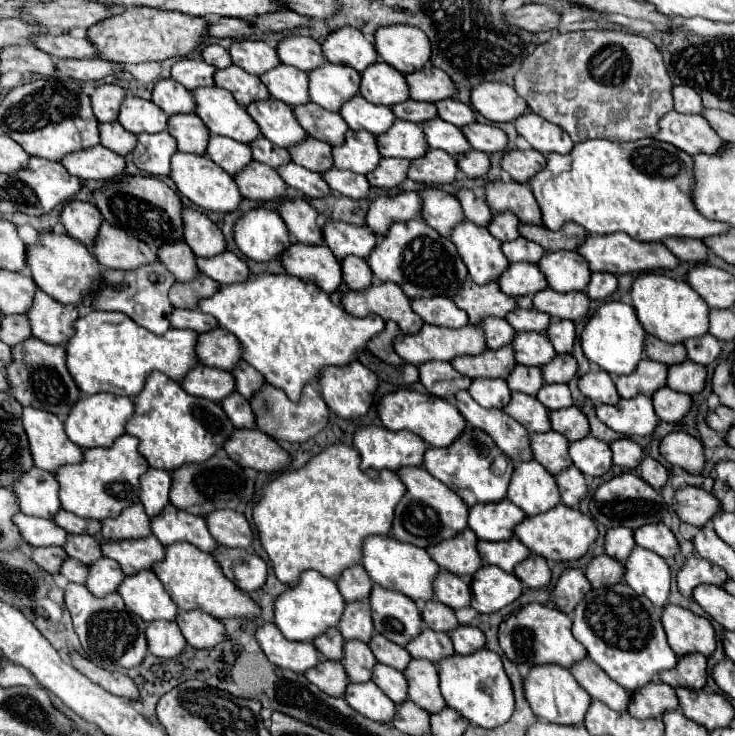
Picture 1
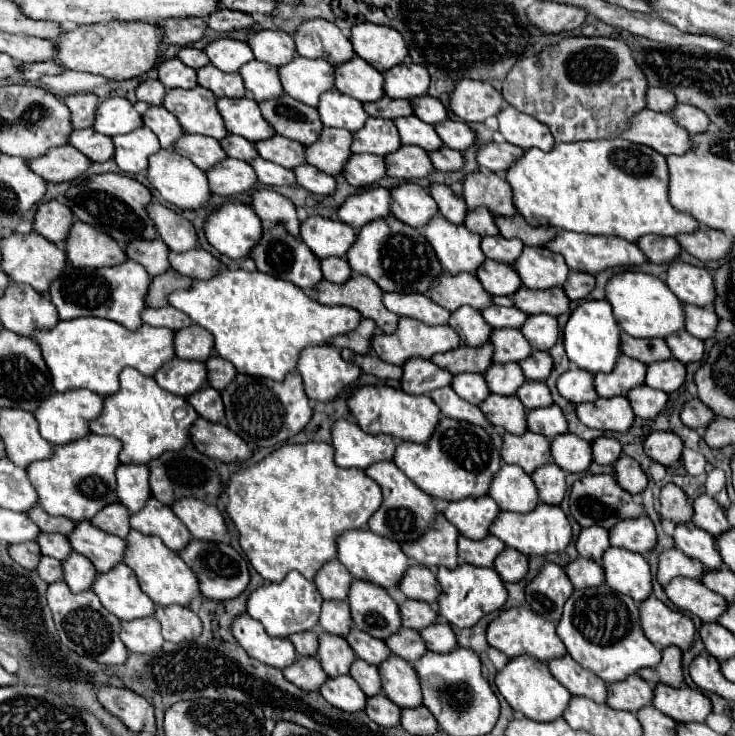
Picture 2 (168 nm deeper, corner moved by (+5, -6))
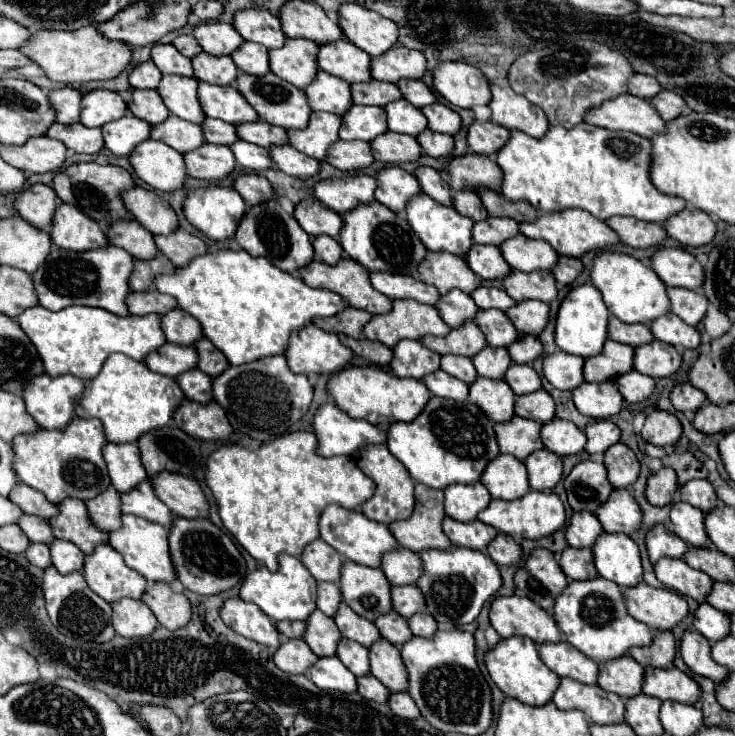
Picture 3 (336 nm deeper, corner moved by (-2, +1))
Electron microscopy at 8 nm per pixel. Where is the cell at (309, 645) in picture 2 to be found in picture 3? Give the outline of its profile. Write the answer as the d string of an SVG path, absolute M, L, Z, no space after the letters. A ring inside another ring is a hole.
M284 621L284 623L276 623L276 629L282 637L286 639L296 639L296 637L302 637L304 629L306 629L306 623L300 623L300 621Z

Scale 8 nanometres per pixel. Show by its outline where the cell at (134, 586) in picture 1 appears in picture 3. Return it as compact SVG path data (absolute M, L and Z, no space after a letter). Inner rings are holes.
M98 545L92 555L84 557L82 575L88 587L108 603L122 597L140 599L148 585L138 571L126 567L122 555L110 545Z

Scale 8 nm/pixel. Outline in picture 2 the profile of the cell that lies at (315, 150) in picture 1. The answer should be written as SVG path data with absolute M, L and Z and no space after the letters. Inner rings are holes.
M273 136L265 142L257 142L255 148L257 148L261 158L275 162L283 168L293 170L301 164L307 164L305 162L305 146L299 142L293 142L289 138L283 138L283 136Z

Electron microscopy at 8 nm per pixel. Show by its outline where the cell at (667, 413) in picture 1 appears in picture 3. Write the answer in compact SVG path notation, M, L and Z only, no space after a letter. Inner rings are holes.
M628 371L628 375L620 375L614 383L616 383L620 395L624 397L624 401L628 401L628 403L638 403L638 401L648 399L656 387L652 377L642 375L638 371Z

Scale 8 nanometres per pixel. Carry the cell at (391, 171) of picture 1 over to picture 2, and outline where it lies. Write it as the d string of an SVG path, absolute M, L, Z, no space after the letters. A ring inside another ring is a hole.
M353 154L343 170L343 176L347 178L347 182L357 188L373 186L385 174L387 174L385 160L373 154Z

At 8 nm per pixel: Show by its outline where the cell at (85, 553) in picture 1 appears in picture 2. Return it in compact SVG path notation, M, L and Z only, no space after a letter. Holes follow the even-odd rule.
M41 534L37 538L37 544L41 546L43 556L53 556L61 562L73 552L73 548L69 546L69 540L65 536L59 536L59 534Z

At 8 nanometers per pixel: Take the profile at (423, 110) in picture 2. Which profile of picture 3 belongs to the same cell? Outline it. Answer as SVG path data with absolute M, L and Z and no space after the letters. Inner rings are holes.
M400 79L398 89L402 93L402 97L412 103L414 107L424 107L424 105L432 105L436 103L434 93L420 81L420 79Z

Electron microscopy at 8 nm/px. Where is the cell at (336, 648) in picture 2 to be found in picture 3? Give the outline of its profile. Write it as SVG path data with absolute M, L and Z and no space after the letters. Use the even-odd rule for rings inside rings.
M312 611L312 615L306 619L308 631L304 631L304 639L308 647L318 655L318 657L328 657L336 655L336 645L342 639L336 623L332 617L324 615L322 611Z

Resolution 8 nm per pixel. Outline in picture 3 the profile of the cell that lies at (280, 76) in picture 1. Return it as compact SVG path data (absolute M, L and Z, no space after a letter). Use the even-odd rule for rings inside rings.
M244 41L236 51L232 51L232 61L236 67L250 75L266 75L268 67L268 49L264 45L256 45L252 41Z

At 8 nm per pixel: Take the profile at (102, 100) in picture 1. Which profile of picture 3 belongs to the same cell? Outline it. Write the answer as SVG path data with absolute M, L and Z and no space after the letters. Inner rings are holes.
M62 87L48 93L50 103L56 107L56 121L62 125L76 123L80 117L80 97L82 93L72 87Z

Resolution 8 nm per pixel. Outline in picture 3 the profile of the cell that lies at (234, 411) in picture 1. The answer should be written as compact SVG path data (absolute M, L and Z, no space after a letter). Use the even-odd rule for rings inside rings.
M200 369L184 371L184 375L178 375L176 381L180 383L180 389L184 391L188 399L198 401L198 403L212 401L212 379Z

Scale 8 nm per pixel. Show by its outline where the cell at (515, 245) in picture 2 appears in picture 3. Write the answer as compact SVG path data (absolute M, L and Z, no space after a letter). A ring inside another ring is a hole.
M486 217L472 225L472 241L484 245L500 245L516 233L520 233L518 223L508 217Z

